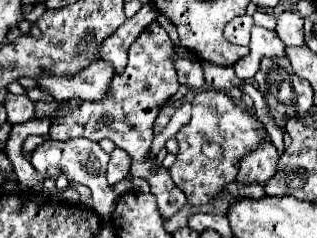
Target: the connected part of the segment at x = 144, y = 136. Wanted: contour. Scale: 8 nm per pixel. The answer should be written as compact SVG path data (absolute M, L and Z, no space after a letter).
M149 24L141 36L131 44L129 48L129 62L123 74L113 74L111 88L107 96L95 102L81 102L81 106L65 116L55 116L51 122L49 138L51 140L71 140L71 138L89 138L89 140L113 140L119 148L123 148L133 164L131 164L131 176L145 178L151 186L153 196L157 198L157 208L163 220L173 218L183 206L185 196L175 186L175 182L169 176L167 168L155 168L155 160L147 160L151 142L153 142L153 122L163 108L163 104L177 92L179 80L175 72L175 46L169 38L169 34L157 24Z

